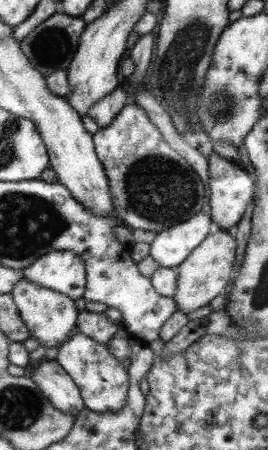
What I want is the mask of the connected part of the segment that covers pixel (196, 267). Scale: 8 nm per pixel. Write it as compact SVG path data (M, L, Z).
M214 229L190 254L189 258L177 267L177 290L174 291L173 299L177 303L177 310L188 314L202 306L208 306L224 288L228 286L234 266L236 266L236 239L234 233Z

